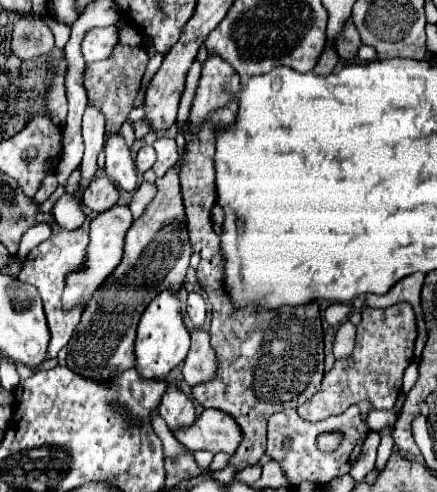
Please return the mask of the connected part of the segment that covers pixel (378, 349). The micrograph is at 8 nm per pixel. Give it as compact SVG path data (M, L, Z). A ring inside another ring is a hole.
M395 304L389 308L369 308L365 306L361 310L361 324L357 326L357 342L353 350L353 362L341 362L337 360L333 366L333 374L337 378L331 378L331 372L323 376L323 384L319 392L307 400L303 406L299 406L299 416L317 422L331 414L341 414L349 406L353 406L359 400L369 400L373 408L377 410L391 410L395 406L395 400L401 392L401 378L409 362L413 360L413 344L417 338L415 328L415 314L411 304Z

